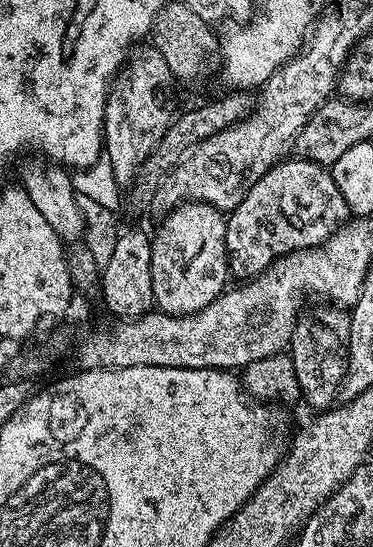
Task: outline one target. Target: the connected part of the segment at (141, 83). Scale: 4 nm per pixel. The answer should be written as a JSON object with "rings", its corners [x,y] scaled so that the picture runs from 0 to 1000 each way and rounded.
{"rings":[[[383,79],[311,133],[308,146],[298,152],[276,212],[276,271],[282,289],[300,300],[303,322],[322,342],[349,340],[389,291],[399,291],[421,261],[432,261],[432,247],[442,247],[458,229],[464,207],[448,201],[426,168],[448,154],[461,154],[461,148],[453,115],[432,108],[432,93]]]}

